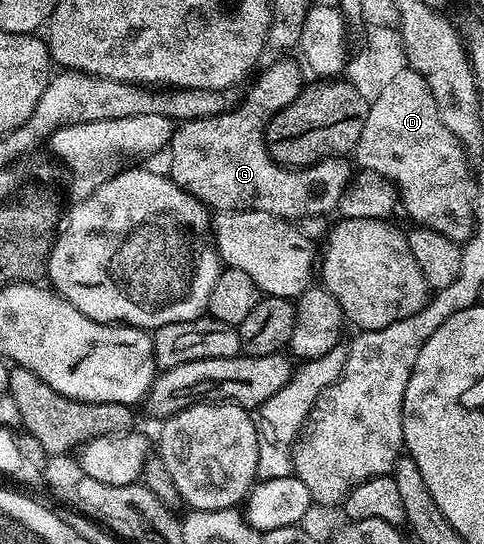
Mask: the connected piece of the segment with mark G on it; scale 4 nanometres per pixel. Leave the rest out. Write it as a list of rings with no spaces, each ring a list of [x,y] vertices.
[[[297,59],[295,60],[278,60],[275,64],[268,65],[266,69],[263,67],[253,77],[254,85],[247,90],[246,97],[235,108],[227,107],[216,116],[181,121],[175,127],[174,137],[170,139],[168,145],[170,179],[214,212],[255,208],[291,222],[297,221],[299,219],[297,216],[314,216],[317,212],[333,213],[340,202],[340,194],[344,194],[352,175],[352,164],[349,159],[331,158],[321,160],[313,168],[291,170],[276,163],[266,149],[266,127],[270,125],[270,119],[280,110],[284,110],[284,106],[291,104],[304,87],[304,79],[302,80],[304,68]]]

